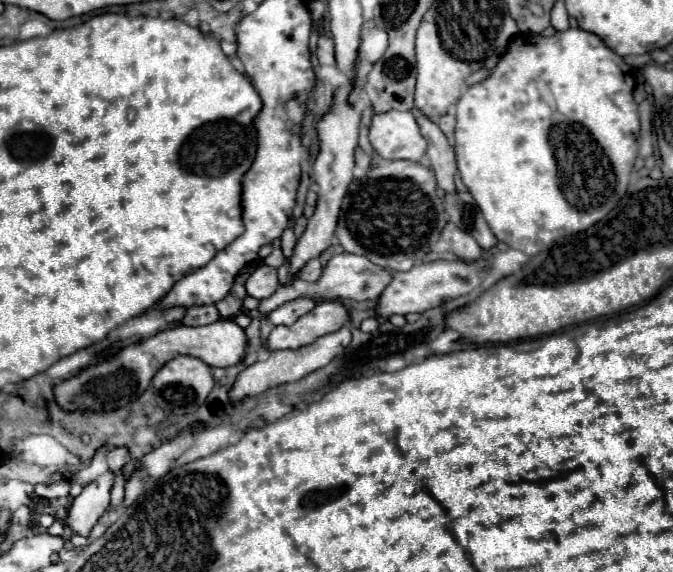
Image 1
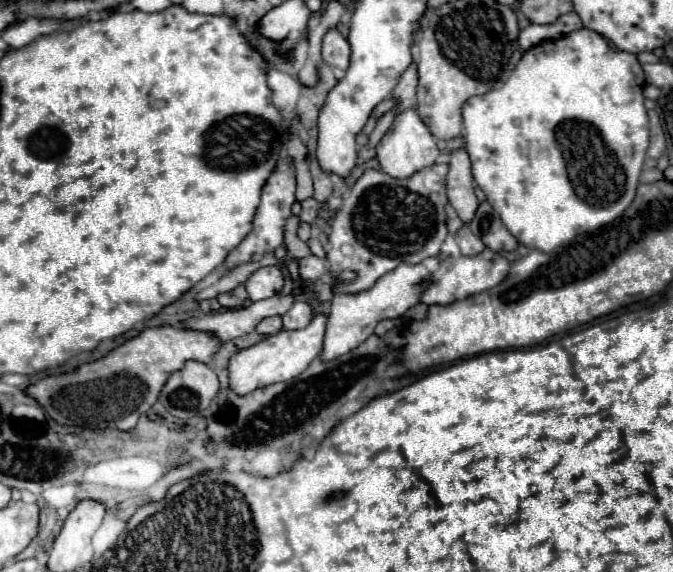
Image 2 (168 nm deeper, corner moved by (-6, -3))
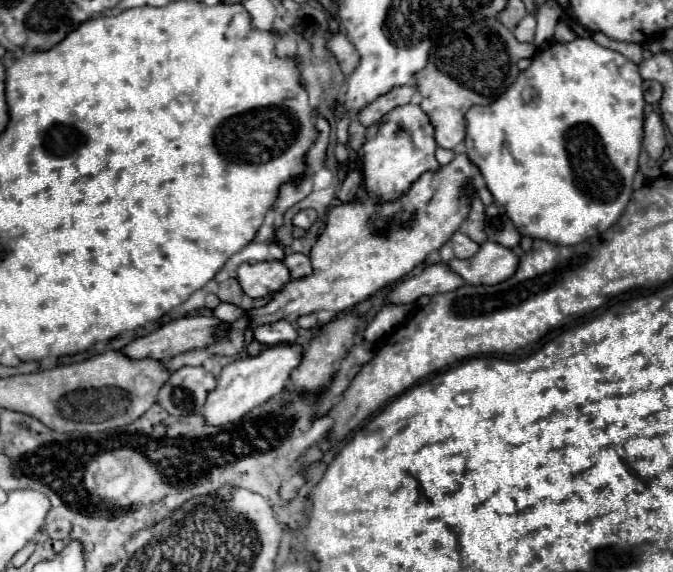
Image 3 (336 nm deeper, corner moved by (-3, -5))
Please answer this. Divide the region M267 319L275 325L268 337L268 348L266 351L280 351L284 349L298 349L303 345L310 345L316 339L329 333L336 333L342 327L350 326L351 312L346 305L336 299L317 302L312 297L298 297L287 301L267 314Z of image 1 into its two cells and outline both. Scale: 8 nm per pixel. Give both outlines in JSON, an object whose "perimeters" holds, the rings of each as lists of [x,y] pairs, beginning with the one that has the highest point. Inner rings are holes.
{"perimeters":[[[[298,297],[295,300],[287,301],[287,304],[280,305],[266,316],[272,325],[292,325],[299,317],[310,313],[316,304],[317,301],[312,297]]],[[[336,299],[319,301],[310,313],[299,317],[294,324],[274,326],[269,333],[266,351],[298,349],[310,345],[323,335],[350,326],[350,316],[350,309]]]]}

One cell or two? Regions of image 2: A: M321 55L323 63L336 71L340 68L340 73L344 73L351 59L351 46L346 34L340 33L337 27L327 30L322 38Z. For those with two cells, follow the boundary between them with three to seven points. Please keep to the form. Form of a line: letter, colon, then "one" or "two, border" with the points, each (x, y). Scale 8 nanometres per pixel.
A: one

